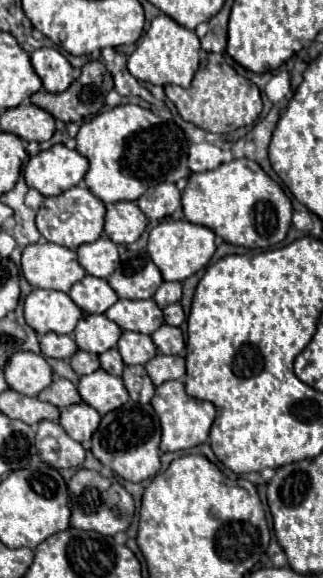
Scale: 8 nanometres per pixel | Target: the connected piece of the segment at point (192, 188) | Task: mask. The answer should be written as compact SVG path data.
M234 159L212 171L192 173L182 191L182 207L190 223L204 225L226 243L246 249L268 249L278 245L292 225L290 199L282 187L250 159Z

